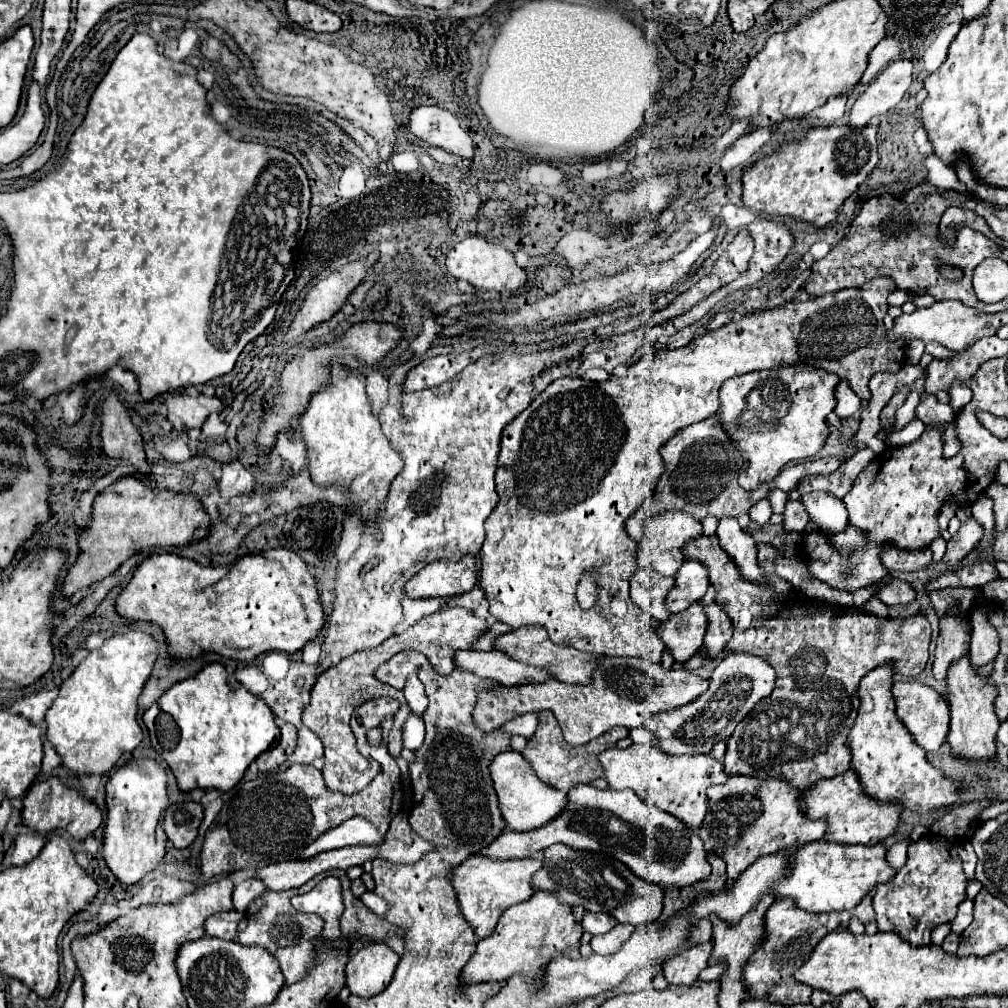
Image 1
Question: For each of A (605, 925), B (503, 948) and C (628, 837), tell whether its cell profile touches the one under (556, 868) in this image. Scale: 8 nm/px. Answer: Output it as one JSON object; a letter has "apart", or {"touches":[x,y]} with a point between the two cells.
{"A":{"touches":[603,913]},"B":{"touches":[559,900]},"C":{"touches":[608,856]}}

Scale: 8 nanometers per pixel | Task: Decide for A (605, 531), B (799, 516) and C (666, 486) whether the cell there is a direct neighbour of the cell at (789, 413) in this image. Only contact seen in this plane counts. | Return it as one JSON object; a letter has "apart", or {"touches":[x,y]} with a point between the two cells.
{"A":{"touches":[773,368]},"B":"apart","C":{"touches":[729,437]}}

